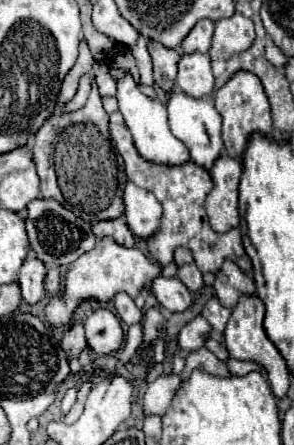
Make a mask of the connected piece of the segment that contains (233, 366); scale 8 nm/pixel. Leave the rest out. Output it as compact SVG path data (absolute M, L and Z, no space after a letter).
M228 359L226 361L226 365L228 365L228 369L230 369L230 373L232 375L248 375L250 371L260 371L264 377L266 377L266 371L262 371L262 367L258 367L256 363L252 363L252 361L238 361L238 359Z

